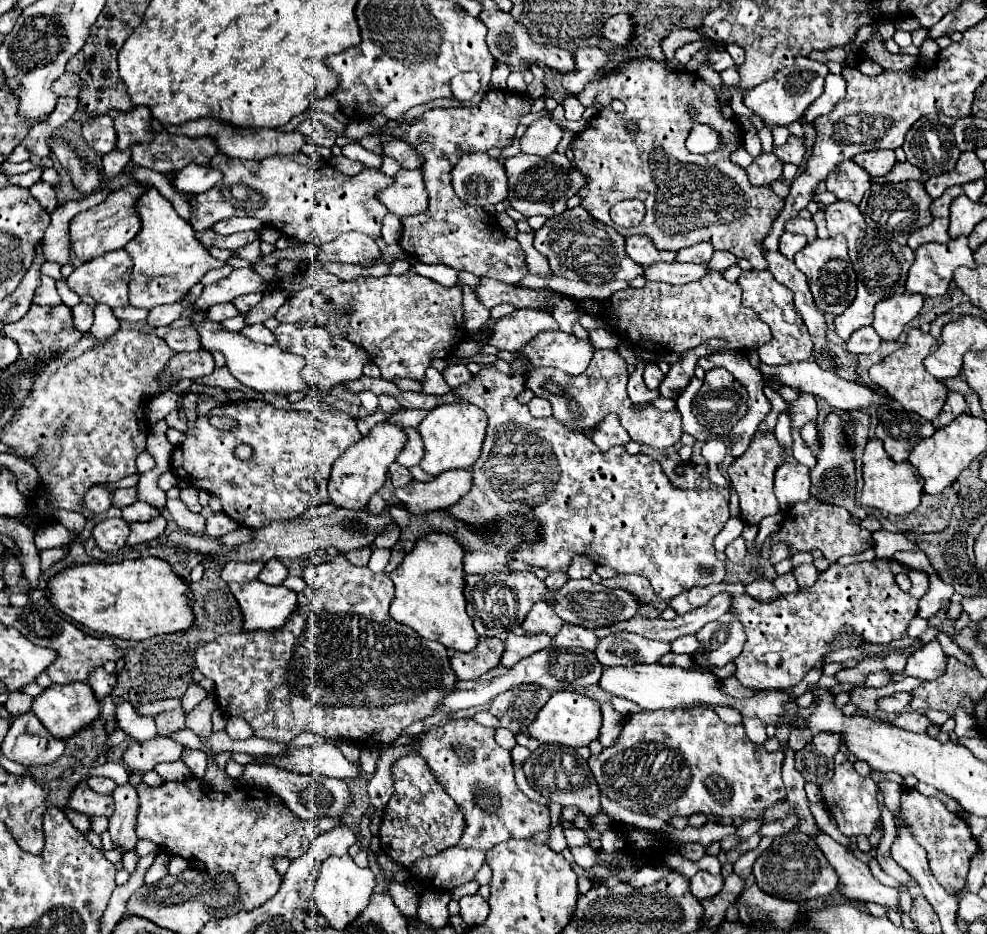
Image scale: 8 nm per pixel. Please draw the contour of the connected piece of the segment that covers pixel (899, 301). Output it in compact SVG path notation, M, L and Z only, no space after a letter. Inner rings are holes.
M898 295L888 297L876 303L874 307L874 323L872 327L884 341L896 341L906 323L910 323L922 309L922 295Z

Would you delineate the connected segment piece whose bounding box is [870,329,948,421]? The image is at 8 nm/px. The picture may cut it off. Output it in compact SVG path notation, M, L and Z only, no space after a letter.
M910 329L906 343L898 351L890 353L884 361L870 367L870 381L882 387L888 393L888 397L898 401L906 411L914 411L924 419L932 421L934 417L938 417L948 395L946 385L928 375L928 371L924 369L924 359L932 355L936 349L938 341L930 333L922 333L920 329Z

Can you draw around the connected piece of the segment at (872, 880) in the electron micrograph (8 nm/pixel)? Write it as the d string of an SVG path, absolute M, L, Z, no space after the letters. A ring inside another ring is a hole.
M820 835L820 839L814 839L824 855L828 857L830 865L836 869L840 877L840 891L848 899L856 899L862 903L878 903L882 907L894 909L902 913L900 909L900 891L892 887L884 887L868 869L868 865L860 859L856 859L850 851L846 851L840 843L830 839L830 835Z

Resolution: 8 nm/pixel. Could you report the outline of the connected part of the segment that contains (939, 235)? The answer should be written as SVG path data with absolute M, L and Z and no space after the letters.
M944 217L944 219L934 219L930 225L922 227L920 231L914 231L914 233L910 235L908 247L916 251L920 245L930 243L930 241L936 241L936 243L948 243L948 241L950 241L948 227L950 227L950 219L948 219L948 217Z

